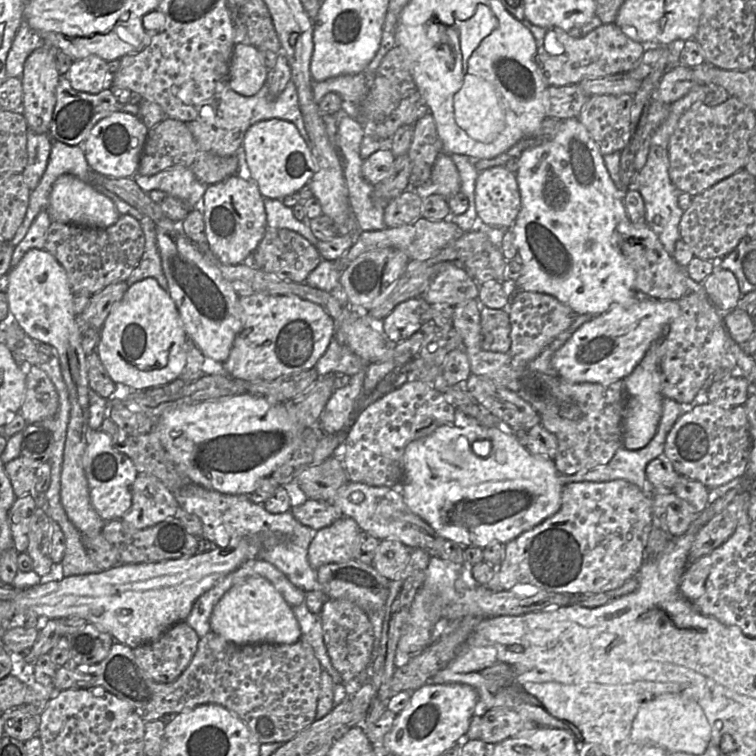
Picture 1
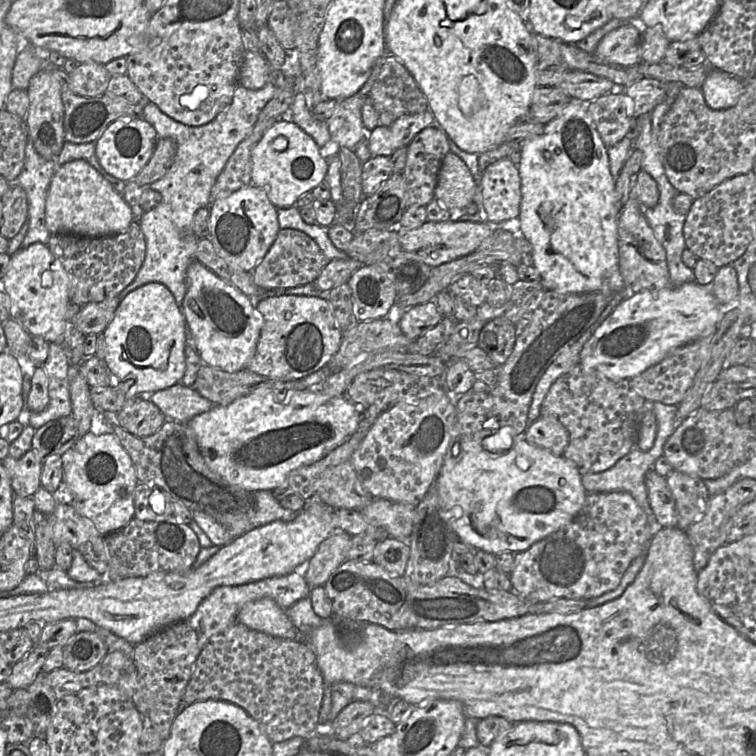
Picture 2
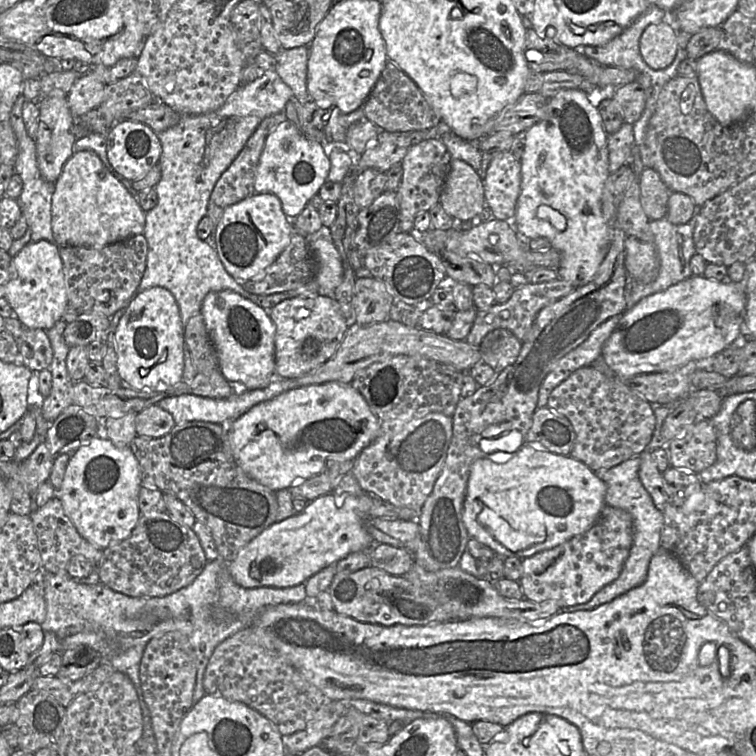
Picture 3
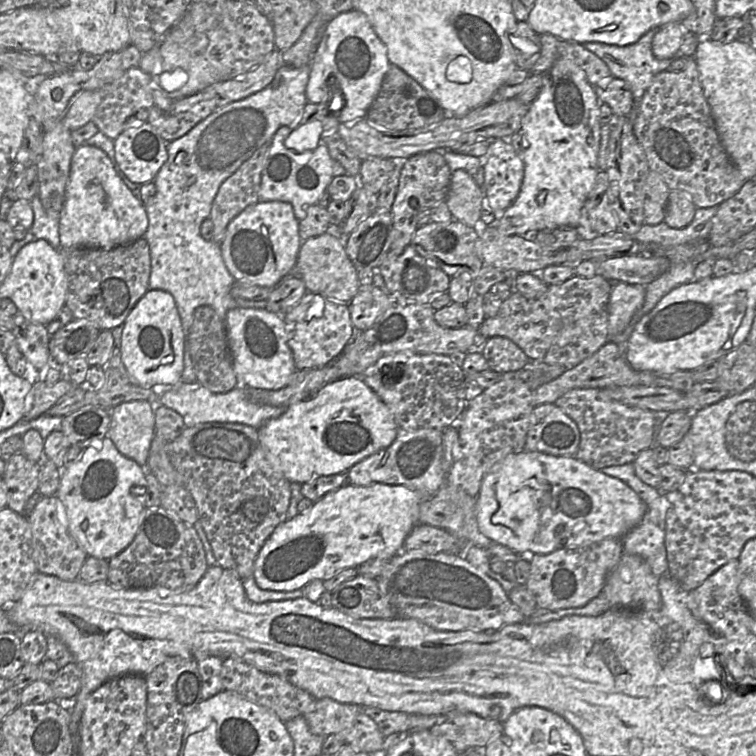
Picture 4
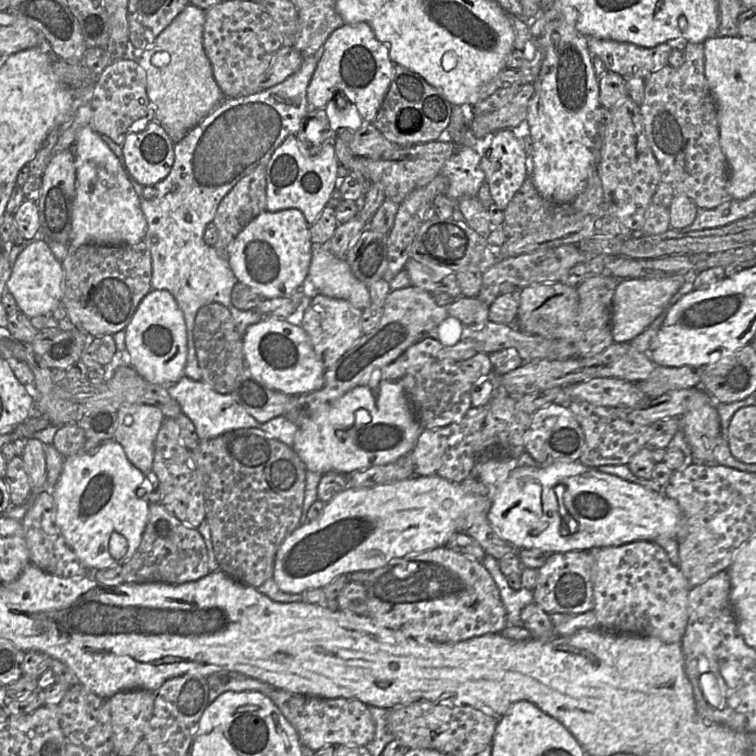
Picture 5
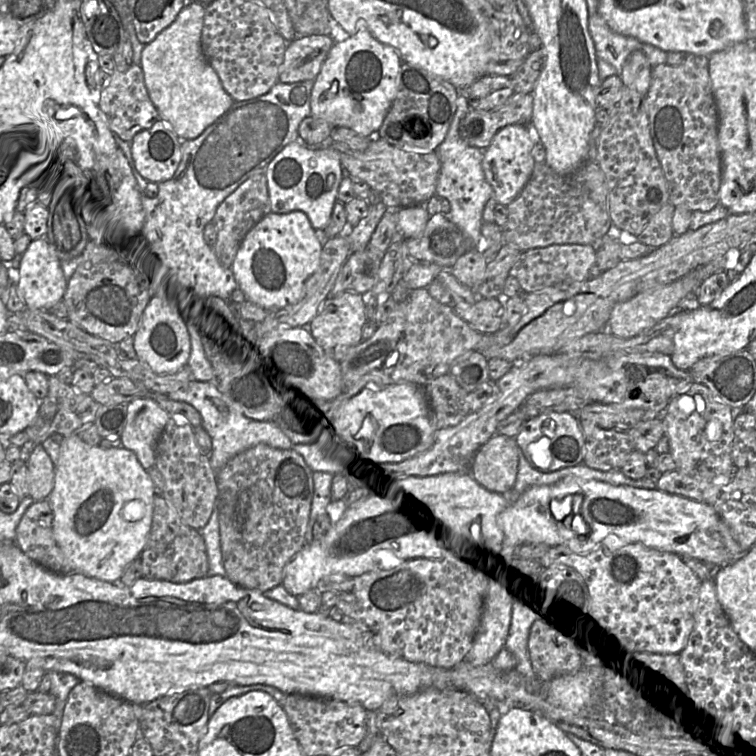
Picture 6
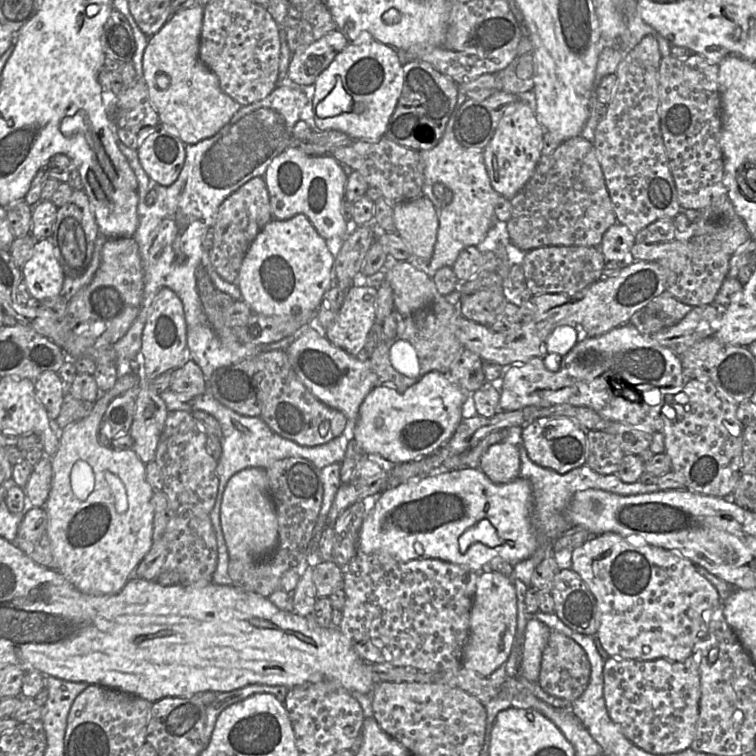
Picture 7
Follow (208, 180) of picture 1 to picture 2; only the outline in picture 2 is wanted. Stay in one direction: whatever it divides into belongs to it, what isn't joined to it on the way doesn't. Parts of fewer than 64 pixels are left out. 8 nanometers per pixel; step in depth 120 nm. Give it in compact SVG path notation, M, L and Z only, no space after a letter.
M169 138L158 139L149 162L132 181L140 187L149 188L149 185L165 176L175 156L176 143Z

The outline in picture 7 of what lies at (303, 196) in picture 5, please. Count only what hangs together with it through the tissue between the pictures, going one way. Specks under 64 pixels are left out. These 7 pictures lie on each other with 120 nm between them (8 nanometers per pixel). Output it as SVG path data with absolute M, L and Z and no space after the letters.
M288 148L275 157L264 176L272 215L277 220L287 220L297 214L308 217L323 239L347 237L347 222L342 216L342 204L348 177L342 165L331 155L307 155Z

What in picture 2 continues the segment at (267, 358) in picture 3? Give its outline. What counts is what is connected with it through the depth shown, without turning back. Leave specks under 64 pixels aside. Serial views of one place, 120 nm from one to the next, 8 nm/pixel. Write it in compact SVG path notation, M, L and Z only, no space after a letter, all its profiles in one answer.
M197 260L192 261L187 268L186 285L181 308L188 332L204 364L228 372L246 369L255 354L264 325L254 299L219 278Z

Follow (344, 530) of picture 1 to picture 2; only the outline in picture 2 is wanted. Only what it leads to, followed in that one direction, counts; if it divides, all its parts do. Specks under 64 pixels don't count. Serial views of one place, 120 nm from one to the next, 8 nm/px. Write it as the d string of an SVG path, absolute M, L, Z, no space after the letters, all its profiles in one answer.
M335 531L320 543L304 566L304 577L310 588L323 586L332 572L346 560L351 538L344 531Z

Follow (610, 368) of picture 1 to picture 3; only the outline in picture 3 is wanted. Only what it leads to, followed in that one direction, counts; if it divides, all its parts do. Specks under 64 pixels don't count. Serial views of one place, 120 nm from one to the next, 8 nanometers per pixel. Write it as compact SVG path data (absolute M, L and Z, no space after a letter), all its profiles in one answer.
M693 275L690 278L687 278L673 286L670 286L665 291L655 293L653 295L647 296L639 301L636 305L631 308L626 309L621 315L620 321L613 331L611 336L604 343L602 348L601 356L604 358L607 365L619 376L623 377L633 377L639 374L644 373L653 373L653 372L663 372L674 370L678 367L684 366L691 361L699 361L702 359L715 357L717 354L722 352L729 346L732 346L734 343L737 343L737 339L740 336L744 336L741 333L741 325L745 322L745 313L746 313L746 291L745 283L732 282L729 280L711 280L700 275Z

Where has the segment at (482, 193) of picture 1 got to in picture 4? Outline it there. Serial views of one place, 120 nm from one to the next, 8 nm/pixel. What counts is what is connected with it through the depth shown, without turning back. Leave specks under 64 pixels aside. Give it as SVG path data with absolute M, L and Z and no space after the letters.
M491 140L481 159L484 167L484 195L493 211L505 211L517 198L523 177L524 162L509 140Z

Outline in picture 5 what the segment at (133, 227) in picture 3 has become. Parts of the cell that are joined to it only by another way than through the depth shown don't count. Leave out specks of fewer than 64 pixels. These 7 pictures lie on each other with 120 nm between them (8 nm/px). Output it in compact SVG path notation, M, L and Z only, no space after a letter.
M91 125L82 128L75 140L76 194L68 246L135 245L141 242L147 232L147 221L119 159Z

